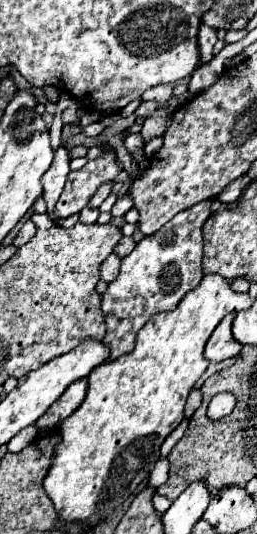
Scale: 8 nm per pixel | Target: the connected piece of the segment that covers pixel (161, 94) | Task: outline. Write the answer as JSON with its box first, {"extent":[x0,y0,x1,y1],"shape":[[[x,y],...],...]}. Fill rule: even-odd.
{"extent":[141,85,173,105],"shape":[[[157,85],[157,87],[147,89],[141,99],[143,101],[157,101],[159,105],[165,105],[171,99],[171,91],[173,91],[173,85]]]}

